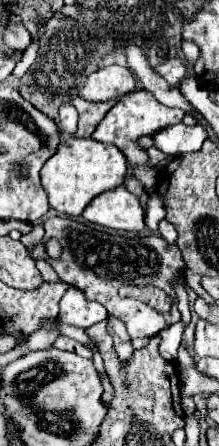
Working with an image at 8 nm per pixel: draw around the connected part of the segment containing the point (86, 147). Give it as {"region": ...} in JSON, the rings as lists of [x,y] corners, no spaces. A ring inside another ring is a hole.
{"region":[[[68,138],[64,140],[56,154],[46,160],[40,178],[42,178],[42,188],[48,194],[50,208],[54,208],[58,214],[66,214],[72,218],[82,216],[84,208],[90,204],[92,198],[98,194],[116,188],[118,184],[124,184],[126,176],[126,156],[110,144],[96,142],[92,138]]]}

